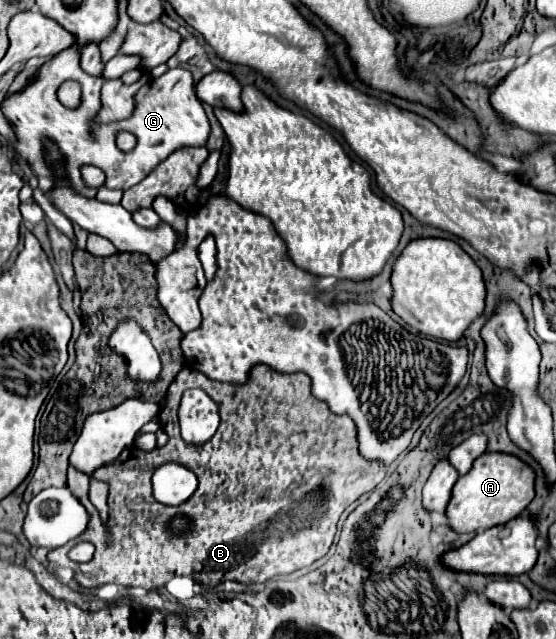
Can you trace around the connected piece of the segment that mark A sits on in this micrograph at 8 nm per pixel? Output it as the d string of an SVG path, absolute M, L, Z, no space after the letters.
M483 452L471 472L461 476L453 488L447 520L455 532L479 532L497 524L507 524L519 516L535 498L535 470L515 454Z

